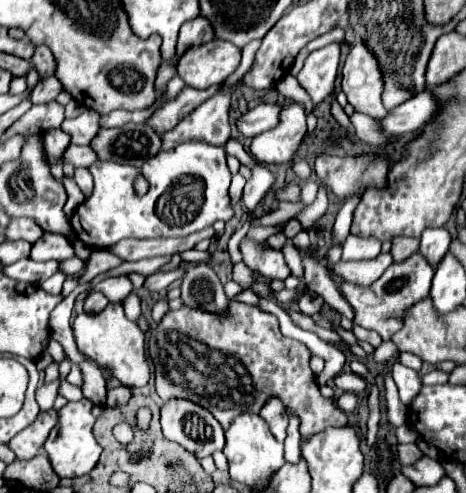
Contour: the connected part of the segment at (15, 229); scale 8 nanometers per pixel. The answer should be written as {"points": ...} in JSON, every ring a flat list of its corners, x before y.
{"points":[[14,218,4,230,6,240,26,240,30,244,34,244,42,234,44,232,40,230,40,226,36,226,36,222,32,222,30,218]]}

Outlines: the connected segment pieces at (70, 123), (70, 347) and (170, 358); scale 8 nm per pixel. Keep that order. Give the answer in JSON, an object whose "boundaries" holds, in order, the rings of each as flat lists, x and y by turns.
{"boundaries":[[[84,110,78,118,64,120,62,130,70,134,70,144,90,144,90,138,100,130,100,114,94,110]],[[89,283,78,285,56,306,50,314,50,331,54,340,59,342,73,363,79,364,85,356,78,350,70,326,70,319,76,297,84,292]],[[232,302,232,316,216,316,216,314,202,314,202,310,170,310,164,314,160,324,152,330,148,340,148,354,154,362,154,376,156,376,156,392,158,396,168,402,172,398,184,398,190,402,200,404,202,408,210,410,212,416,228,428,232,418,244,412,260,412,260,406,270,396,282,398,286,410,300,418,300,434,308,438,308,434,316,434,328,426,344,426,348,424,348,416,336,406,334,398,324,398,316,384,316,376,310,370,310,350,292,338,286,338,278,330,278,318,274,314,264,314,254,306]]]}

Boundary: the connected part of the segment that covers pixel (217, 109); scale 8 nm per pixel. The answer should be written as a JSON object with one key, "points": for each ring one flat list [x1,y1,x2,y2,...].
{"points":[[214,94,198,108,194,108,186,118,182,118,176,128,160,134,160,150,172,150,188,140,202,140,212,146,224,146,230,138,228,106,230,94]]}

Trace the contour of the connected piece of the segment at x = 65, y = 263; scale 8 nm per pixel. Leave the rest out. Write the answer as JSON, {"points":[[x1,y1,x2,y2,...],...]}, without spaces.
{"points":[[72,258,72,260,62,260,60,262,60,270,66,274,78,274,84,268,84,262,80,262,80,258]]}

